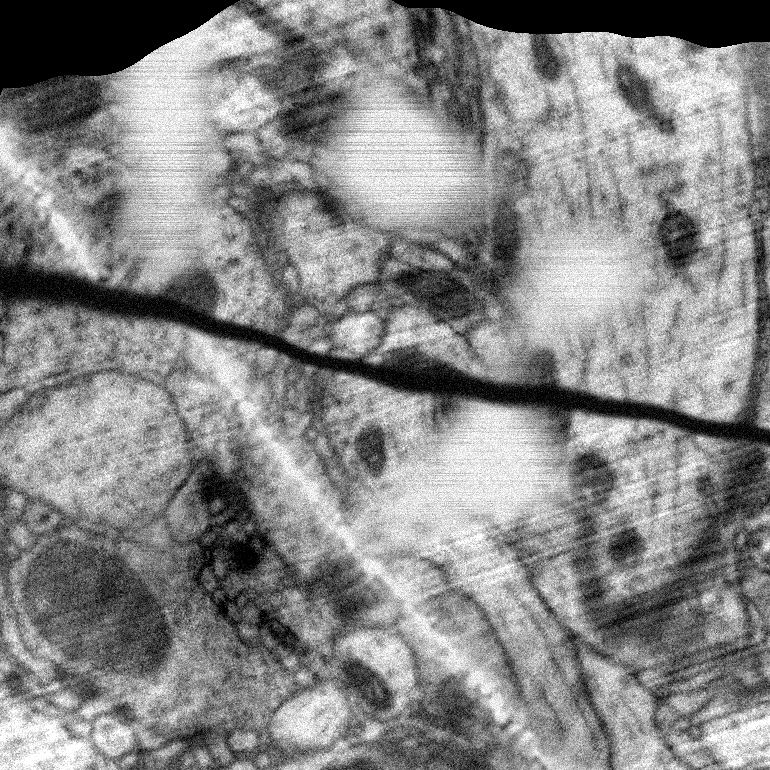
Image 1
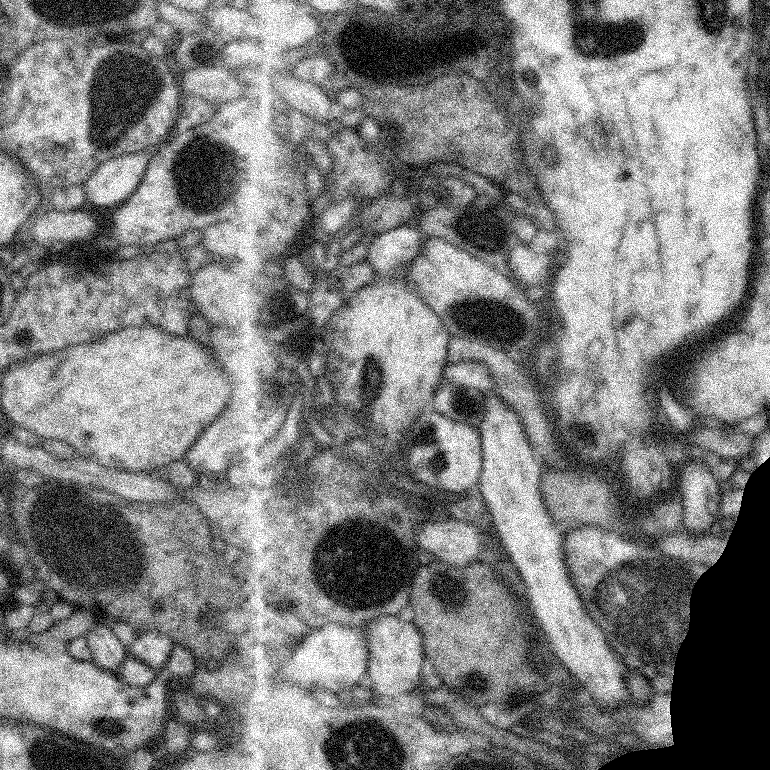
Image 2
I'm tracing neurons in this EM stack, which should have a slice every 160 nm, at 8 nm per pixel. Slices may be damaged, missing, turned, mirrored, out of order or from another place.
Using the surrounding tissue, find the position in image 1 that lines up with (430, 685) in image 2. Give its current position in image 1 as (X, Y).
(430, 712)

